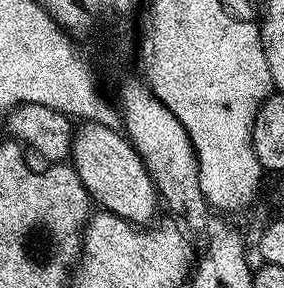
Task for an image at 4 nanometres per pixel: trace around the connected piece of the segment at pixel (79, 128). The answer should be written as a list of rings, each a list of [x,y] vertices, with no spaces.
[[[82,121],[73,128],[69,162],[77,169],[84,189],[101,210],[110,211],[121,219],[146,225],[158,211],[160,196],[154,179],[144,161],[121,130],[113,131],[108,125]]]

